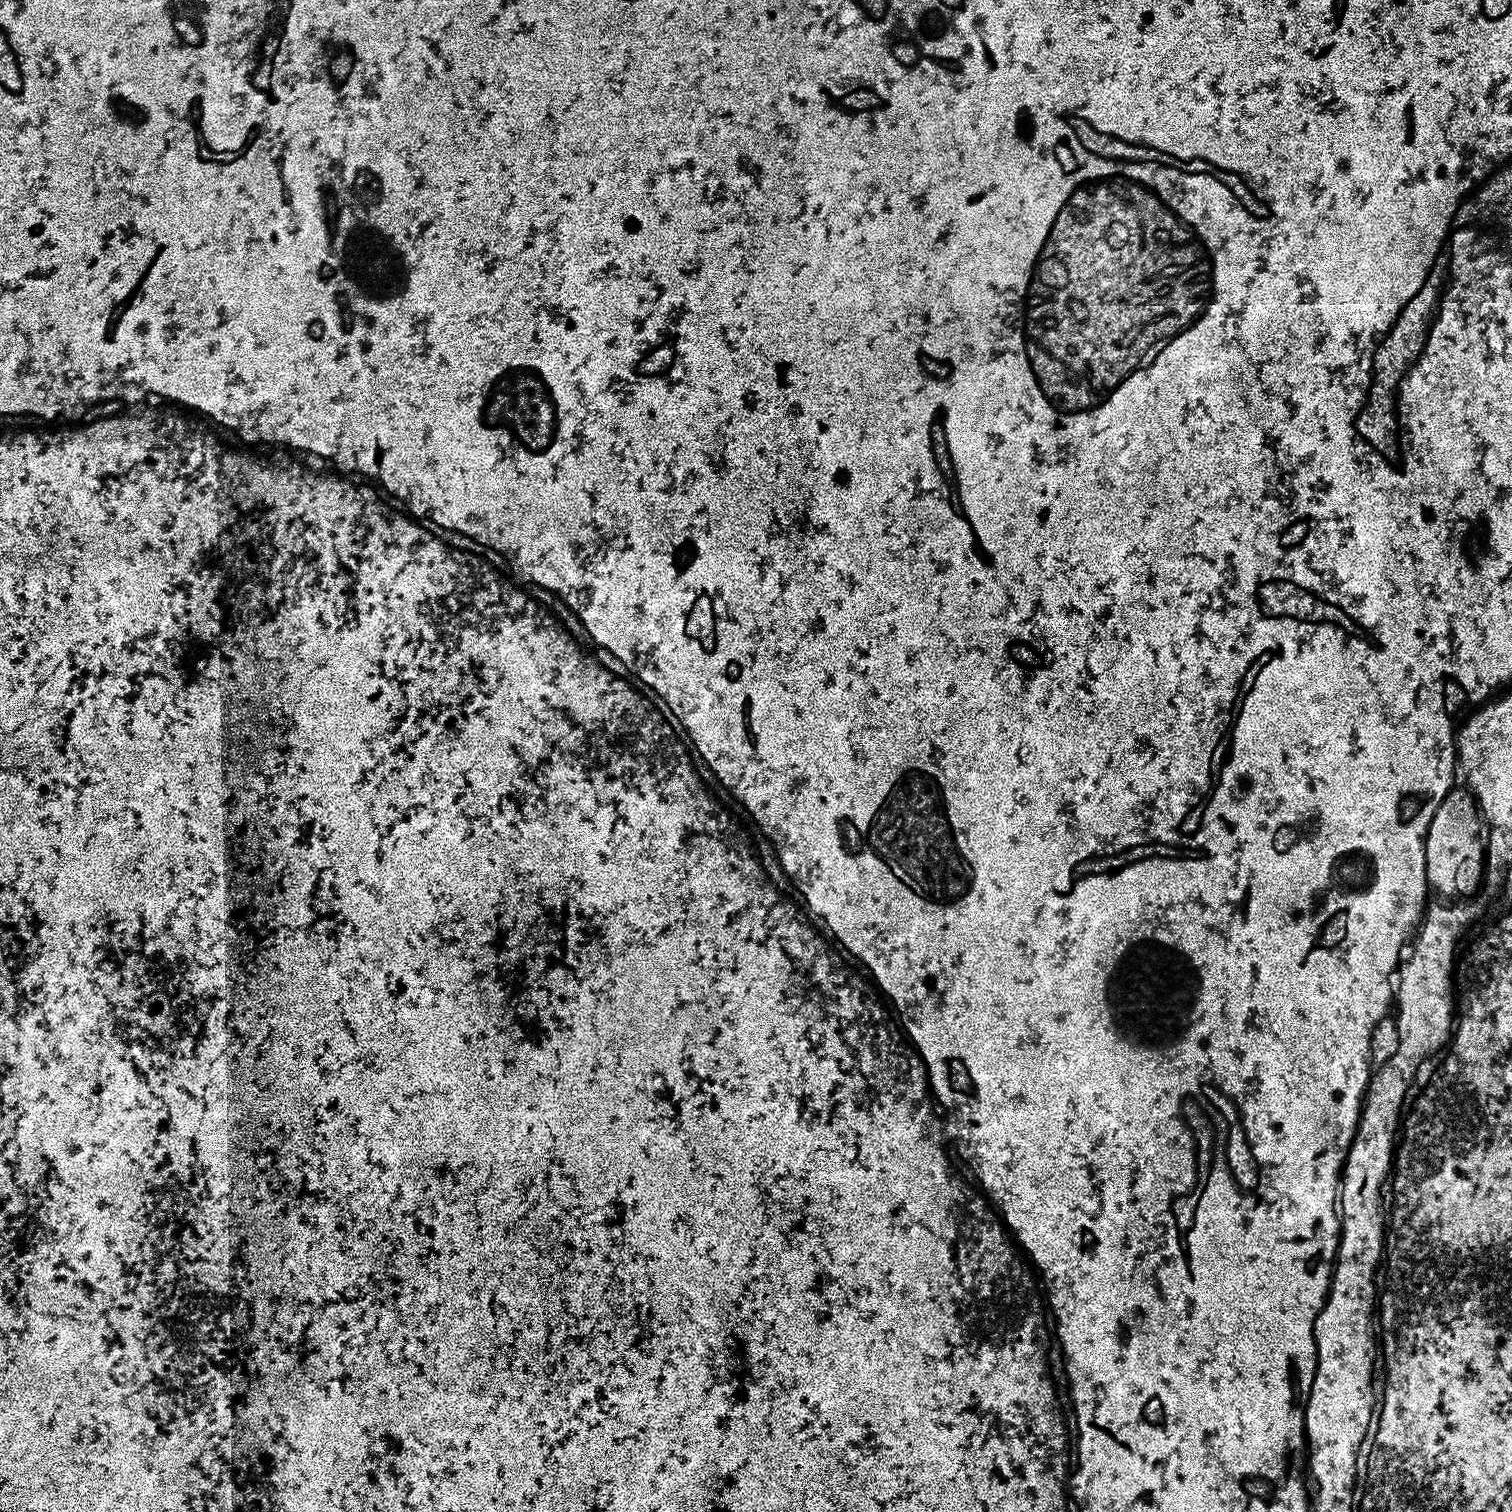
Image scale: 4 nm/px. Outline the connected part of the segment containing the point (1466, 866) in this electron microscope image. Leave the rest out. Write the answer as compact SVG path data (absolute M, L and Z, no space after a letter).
M1454 786L1434 812L1424 839L1426 874L1429 887L1435 893L1437 891L1444 895L1441 897L1452 898L1458 890L1477 889L1483 881L1486 848L1481 836L1482 824L1479 816L1475 796L1464 786Z

